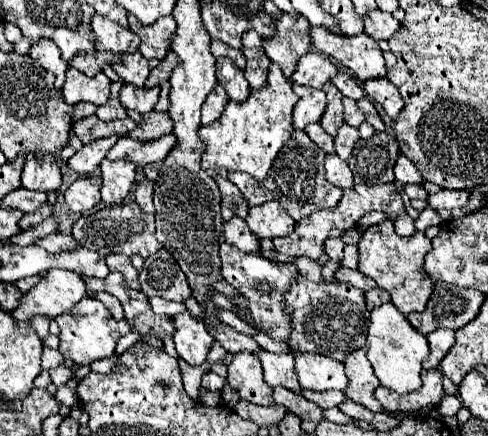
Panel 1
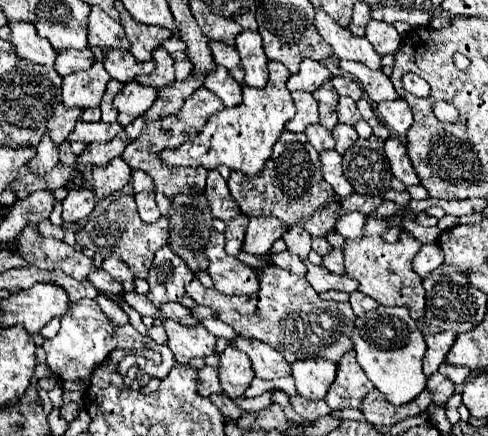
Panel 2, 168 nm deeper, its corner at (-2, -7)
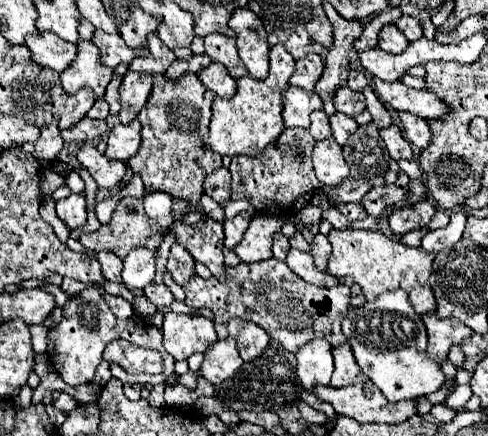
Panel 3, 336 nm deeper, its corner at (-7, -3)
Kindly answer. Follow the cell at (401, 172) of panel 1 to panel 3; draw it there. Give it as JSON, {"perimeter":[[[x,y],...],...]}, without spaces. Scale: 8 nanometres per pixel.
{"perimeter":[[[393,124],[391,128],[383,128],[381,132],[381,138],[385,140],[387,144],[387,150],[389,150],[389,156],[393,160],[411,160],[413,158],[413,150],[411,150],[411,144],[403,138],[401,130]]]}

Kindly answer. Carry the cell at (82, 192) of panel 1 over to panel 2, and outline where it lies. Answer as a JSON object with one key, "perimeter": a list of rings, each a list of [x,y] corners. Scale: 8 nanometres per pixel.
{"perimeter":[[[84,186],[72,188],[66,196],[66,200],[62,202],[62,206],[64,206],[64,212],[62,212],[64,222],[84,220],[94,210],[94,192]]]}

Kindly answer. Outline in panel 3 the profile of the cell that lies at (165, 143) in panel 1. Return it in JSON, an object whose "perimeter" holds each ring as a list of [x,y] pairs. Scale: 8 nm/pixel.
{"perimeter":[[[273,46],[269,52],[269,76],[264,80],[251,78],[249,74],[237,80],[237,92],[229,100],[213,100],[213,116],[209,124],[207,146],[221,156],[261,156],[261,152],[277,140],[283,132],[283,92],[289,86],[289,78],[295,72],[295,60],[283,46]]]}

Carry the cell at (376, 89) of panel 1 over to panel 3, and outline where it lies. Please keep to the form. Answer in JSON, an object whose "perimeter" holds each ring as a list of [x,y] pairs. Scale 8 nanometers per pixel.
{"perimeter":[[[397,112],[397,116],[399,116],[399,122],[407,134],[407,140],[417,148],[425,148],[431,140],[427,120],[423,120],[421,116],[415,116],[411,112]]]}

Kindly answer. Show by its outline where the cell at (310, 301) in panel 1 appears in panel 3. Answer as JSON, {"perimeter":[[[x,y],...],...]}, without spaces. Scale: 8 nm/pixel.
{"perimeter":[[[275,258],[253,264],[241,262],[239,266],[227,268],[227,284],[219,284],[213,276],[209,280],[193,276],[183,290],[187,296],[187,306],[213,310],[215,322],[221,324],[227,324],[231,318],[255,322],[289,352],[297,352],[297,348],[313,338],[323,338],[333,348],[347,342],[345,334],[341,332],[341,322],[349,312],[349,288],[343,284],[333,288],[317,288],[307,284],[285,262]]]}

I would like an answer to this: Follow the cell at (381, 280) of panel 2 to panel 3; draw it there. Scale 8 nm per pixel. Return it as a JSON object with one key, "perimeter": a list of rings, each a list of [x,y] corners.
{"perimeter":[[[331,230],[329,242],[333,246],[333,254],[329,260],[329,274],[337,278],[351,276],[355,284],[361,286],[365,298],[371,302],[379,294],[387,290],[403,288],[409,294],[409,300],[417,314],[435,312],[435,298],[429,286],[433,254],[427,254],[423,248],[411,248],[401,242],[391,240],[381,232],[371,230]]]}

